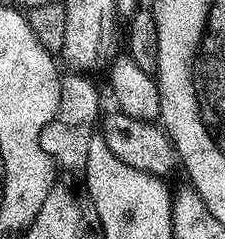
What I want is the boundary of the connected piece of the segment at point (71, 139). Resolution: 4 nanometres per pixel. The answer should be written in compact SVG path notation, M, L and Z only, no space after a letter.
M83 72L64 73L59 79L61 100L57 100L57 112L45 128L41 128L39 143L46 154L55 161L56 167L82 171L89 160L91 141L97 137L97 127L101 122L99 114L99 90L95 82Z

